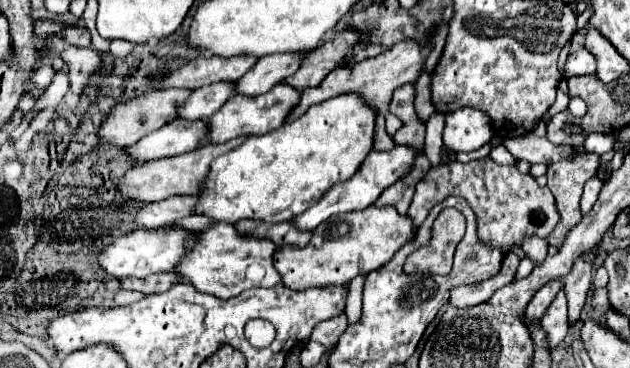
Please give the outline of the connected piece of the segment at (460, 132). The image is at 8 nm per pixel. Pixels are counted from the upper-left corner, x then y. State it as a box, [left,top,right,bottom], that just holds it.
[443,108,493,152]

